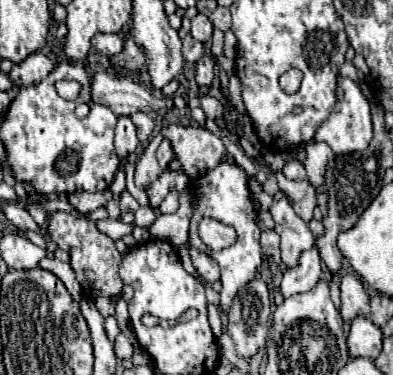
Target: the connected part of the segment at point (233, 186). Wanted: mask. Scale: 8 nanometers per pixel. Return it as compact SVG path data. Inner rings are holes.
M225 154L225 160L221 160L221 164L217 164L209 172L197 176L191 182L189 190L197 198L197 206L195 206L195 212L191 216L191 226L189 226L189 238L191 238L191 244L199 252L209 254L219 264L219 268L221 268L221 282L223 282L223 290L219 292L221 294L221 306L225 310L229 310L231 300L237 294L237 290L241 286L245 286L249 280L253 280L257 276L259 266L261 266L261 246L259 246L261 230L259 230L259 224L257 224L255 202L251 200L251 192L247 188L247 174L233 160L231 154ZM203 216L209 216L209 218L215 218L215 220L219 220L223 224L233 226L237 230L237 234L239 234L237 242L233 246L229 246L229 248L223 248L221 252L213 252L209 246L205 246L203 240L199 238L199 234L197 234L197 224L199 224L199 220Z

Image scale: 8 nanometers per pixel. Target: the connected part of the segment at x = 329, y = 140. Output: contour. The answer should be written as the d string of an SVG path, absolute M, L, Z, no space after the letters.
M339 78L337 80L337 102L331 112L331 116L319 126L315 136L309 142L325 142L335 154L343 156L349 152L361 152L369 146L373 136L371 128L371 112L369 112L369 102L359 90L359 86L351 78Z

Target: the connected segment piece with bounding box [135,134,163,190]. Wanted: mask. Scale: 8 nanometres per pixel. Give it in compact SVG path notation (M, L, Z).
M161 134L153 136L153 138L149 140L143 156L141 156L139 162L137 162L137 168L135 168L135 184L137 184L139 188L143 188L143 190L163 172L161 166L157 164L157 160L155 160L155 150L157 150L157 146L159 146L161 140L163 140Z

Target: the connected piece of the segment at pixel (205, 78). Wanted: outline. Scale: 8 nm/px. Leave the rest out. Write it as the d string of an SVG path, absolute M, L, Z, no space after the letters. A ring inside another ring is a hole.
M205 54L199 62L197 62L197 84L211 84L215 76L215 58L211 54Z

